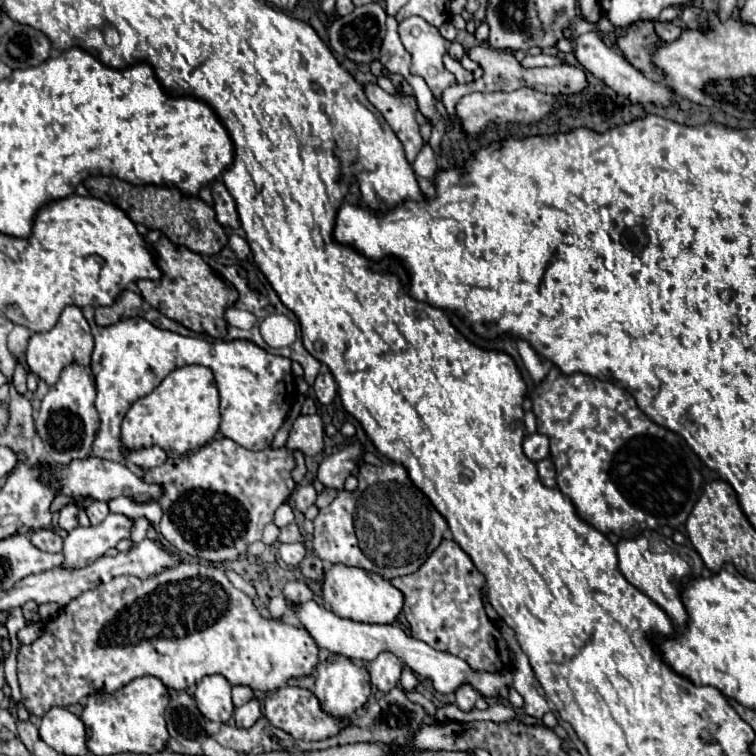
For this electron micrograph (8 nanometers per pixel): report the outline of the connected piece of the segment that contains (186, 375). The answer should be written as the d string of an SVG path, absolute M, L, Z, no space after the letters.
M183 366L173 370L151 394L131 404L121 424L121 446L159 446L165 452L185 454L207 444L217 434L219 422L219 392L213 372L205 366Z

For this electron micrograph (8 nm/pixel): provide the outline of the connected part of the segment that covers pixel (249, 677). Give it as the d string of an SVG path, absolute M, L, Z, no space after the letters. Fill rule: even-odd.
M179 564L175 568L163 570L157 576L151 576L147 580L139 580L135 576L117 576L111 582L99 584L97 588L81 594L77 600L71 600L57 614L57 618L53 618L51 622L47 622L43 626L41 636L33 644L27 644L27 646L21 646L19 648L19 654L17 654L17 672L19 672L19 688L21 688L21 694L23 694L23 706L27 708L29 714L41 718L53 706L71 706L71 704L83 702L89 694L99 694L99 692L113 694L113 692L121 690L125 684L129 684L131 680L135 680L139 676L157 676L167 688L175 688L175 690L187 690L187 688L195 686L203 676L209 676L209 674L221 674L231 684L247 684L247 686L251 686L253 690L259 690L259 692L277 690L277 688L285 686L289 678L311 674L315 670L317 662L319 662L317 660L317 650L319 648L317 648L315 640L311 638L311 634L307 630L295 628L295 626L289 626L289 624L281 624L277 620L265 620L257 612L253 600L247 594L243 594L241 590L237 590L229 582L229 578L225 576L223 570L219 570L215 566L205 566L205 564Z

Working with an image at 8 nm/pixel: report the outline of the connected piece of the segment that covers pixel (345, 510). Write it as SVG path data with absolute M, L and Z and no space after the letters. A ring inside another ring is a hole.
M387 462L383 466L361 464L357 480L359 486L353 492L341 490L313 520L315 554L327 564L357 566L387 580L417 572L441 544L443 534L449 530L447 520L397 462Z

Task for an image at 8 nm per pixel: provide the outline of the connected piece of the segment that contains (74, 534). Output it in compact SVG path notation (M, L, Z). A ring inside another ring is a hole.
M109 514L97 526L77 526L63 542L65 568L83 568L101 558L123 538L129 538L133 520L123 514Z

